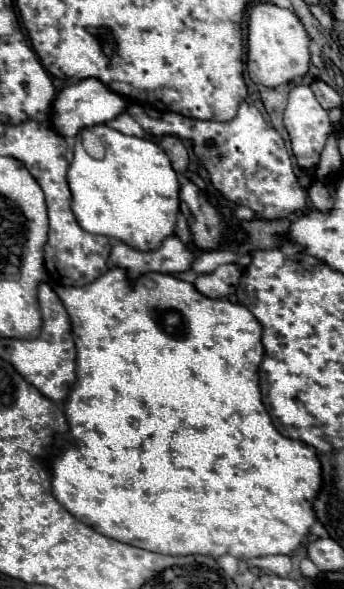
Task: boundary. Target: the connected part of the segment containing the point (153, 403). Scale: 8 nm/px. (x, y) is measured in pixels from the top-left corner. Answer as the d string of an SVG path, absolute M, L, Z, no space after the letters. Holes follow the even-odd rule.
M113 268L95 282L75 288L75 286L57 286L57 296L65 304L71 326L73 340L77 348L77 382L73 384L69 398L65 402L65 416L69 422L67 434L55 434L55 444L61 454L51 470L53 470L53 494L59 496L59 504L67 508L75 518L91 526L103 536L113 540L145 548L159 554L169 556L189 556L203 554L211 558L221 558L231 554L235 558L257 558L269 554L291 554L301 546L301 540L309 534L309 528L317 522L313 502L305 496L317 496L321 486L321 462L313 446L307 446L301 440L291 440L281 436L263 402L259 392L259 364L263 362L265 348L261 342L263 326L257 318L241 304L233 304L229 300L213 300L201 296L191 282L173 278L169 274L147 272L137 282L129 282L125 270ZM62 440L72 442L76 447L62 447Z

